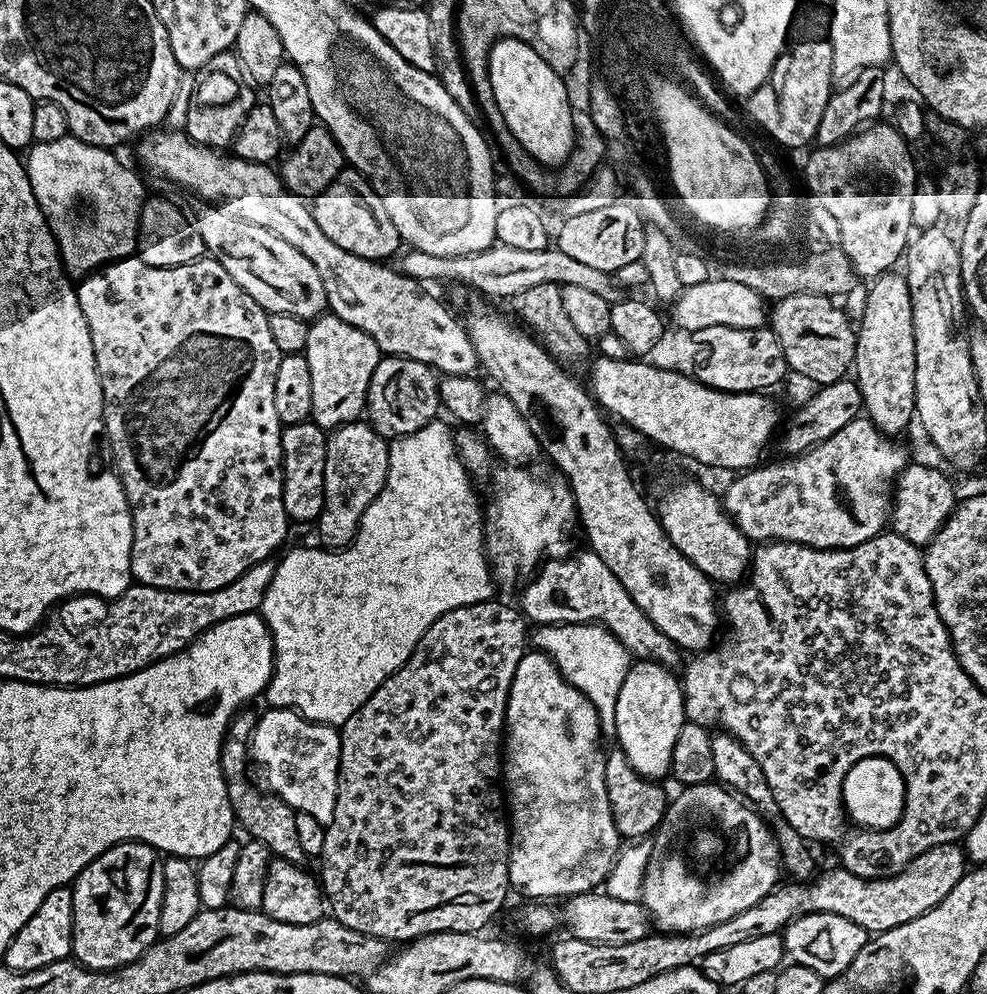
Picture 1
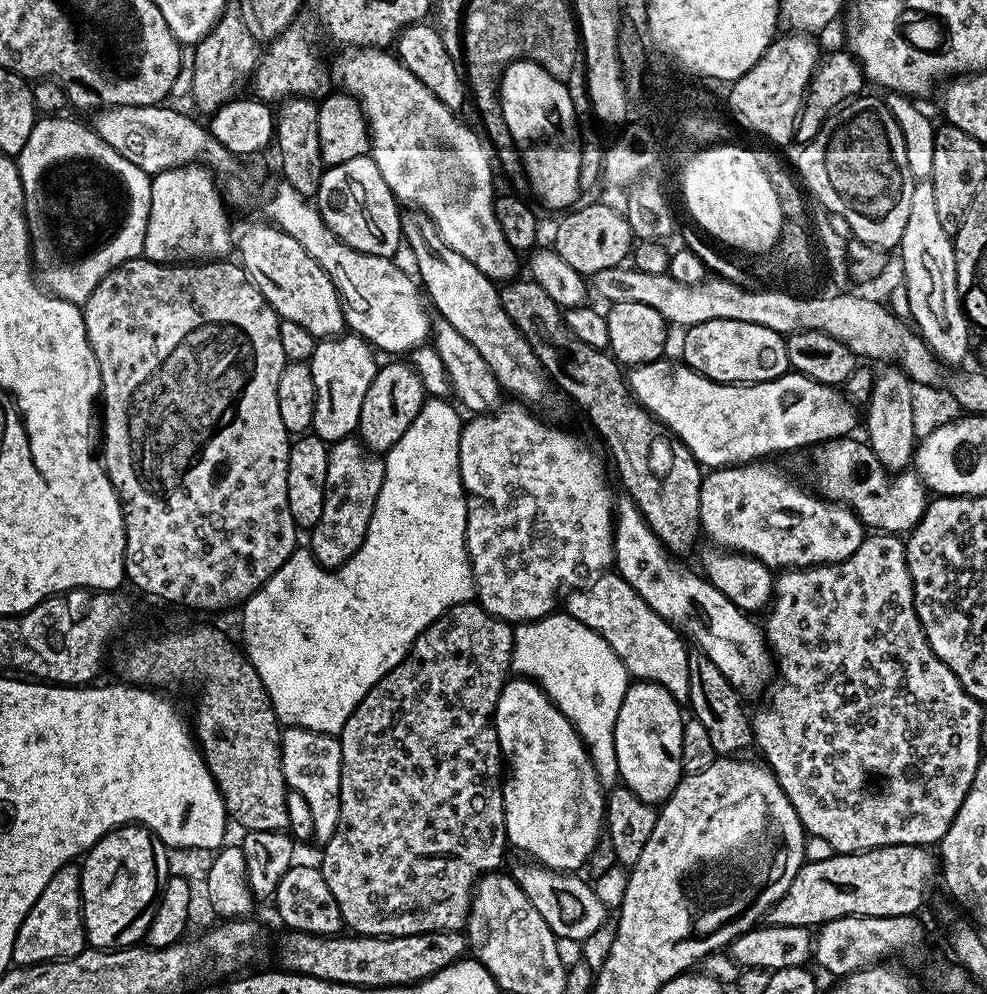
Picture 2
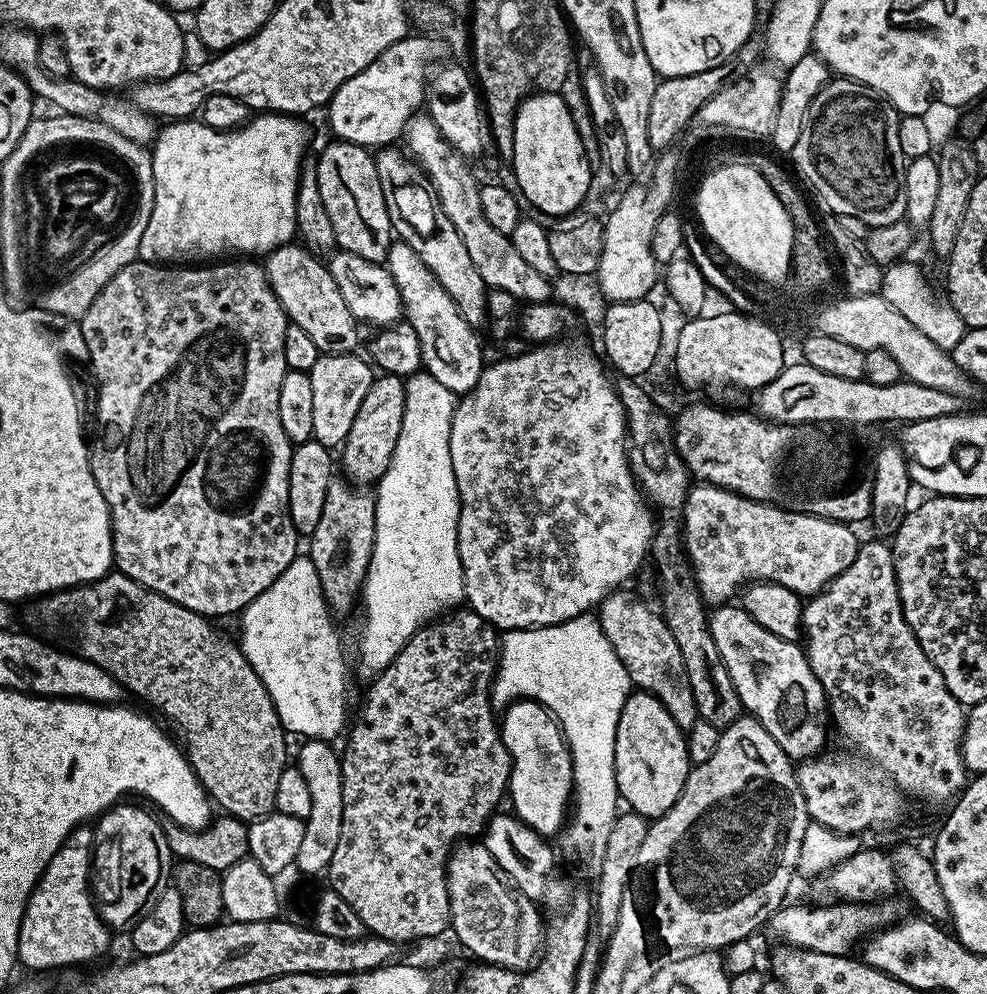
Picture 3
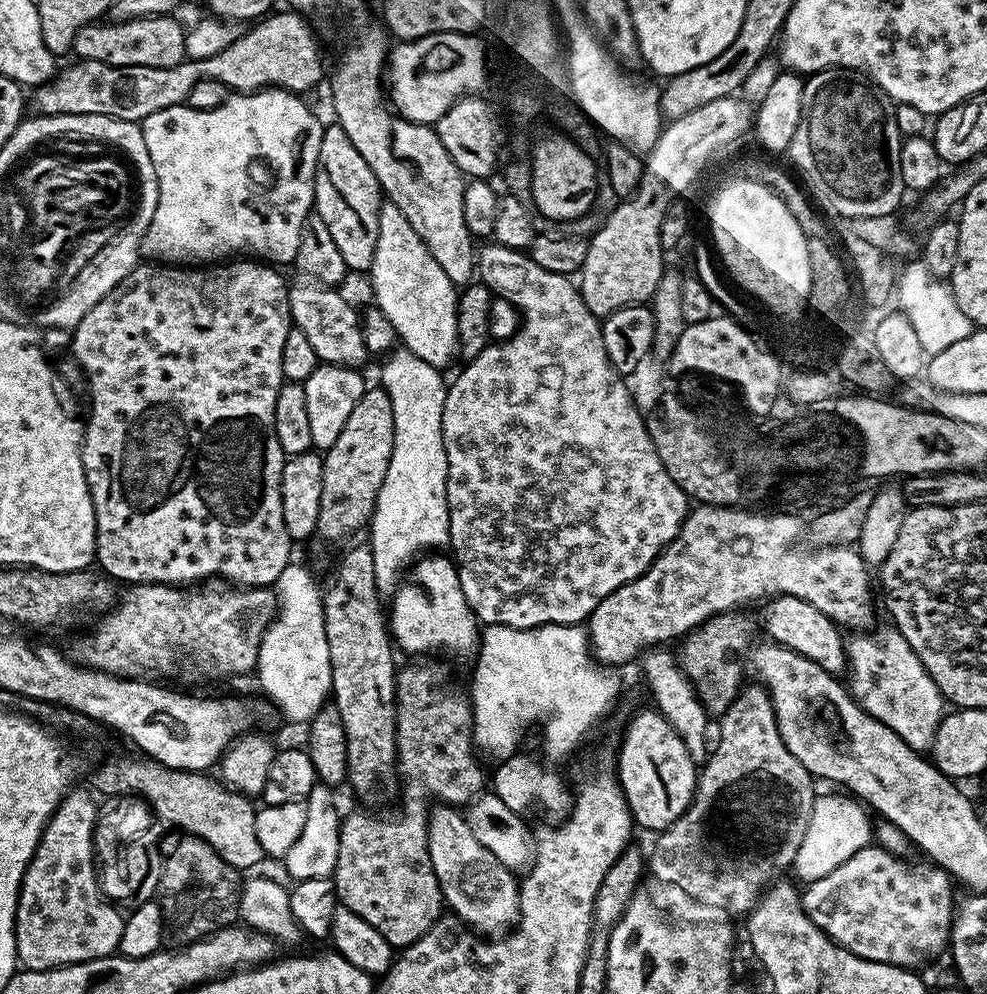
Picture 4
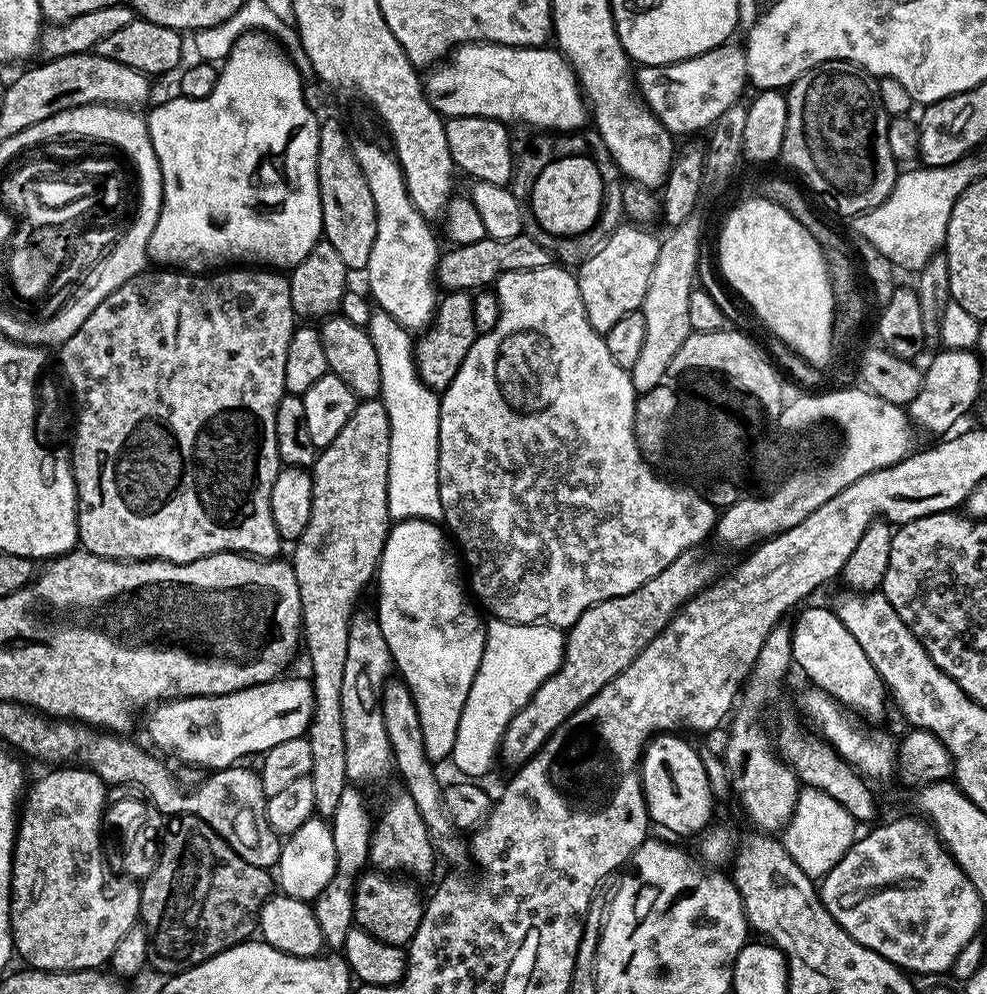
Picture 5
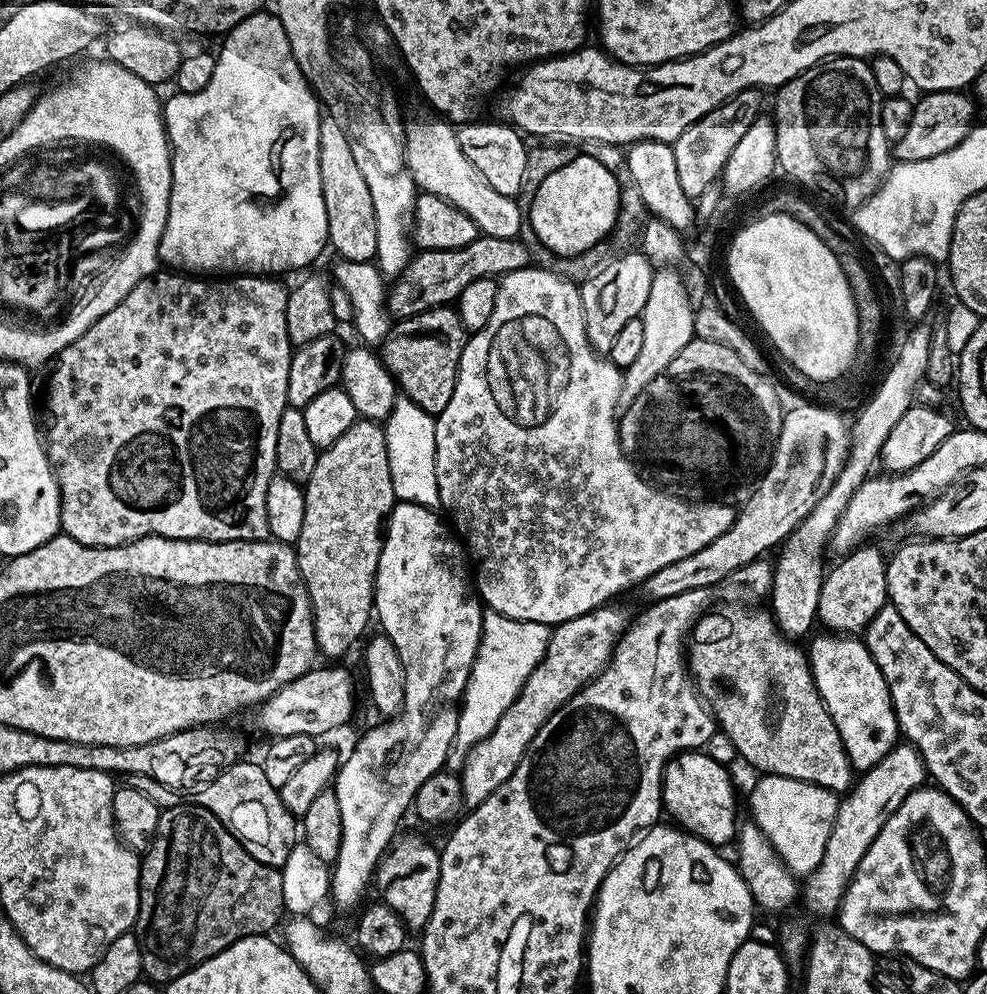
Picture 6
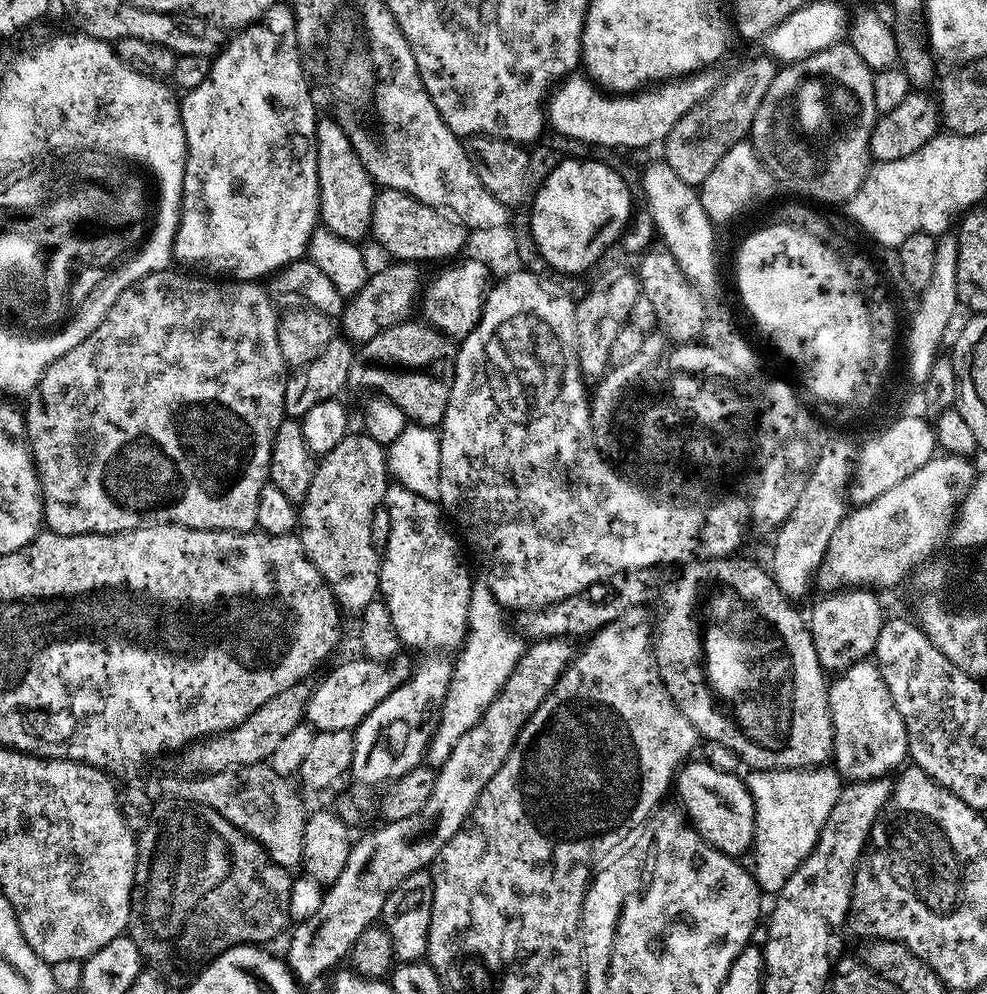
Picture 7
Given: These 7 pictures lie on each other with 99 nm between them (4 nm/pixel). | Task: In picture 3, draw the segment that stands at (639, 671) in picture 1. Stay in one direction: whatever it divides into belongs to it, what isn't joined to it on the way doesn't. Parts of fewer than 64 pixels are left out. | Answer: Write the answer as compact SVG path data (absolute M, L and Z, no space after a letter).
M639 690L629 695L618 718L614 758L616 788L621 801L631 811L655 818L666 814L666 810L678 802L690 771L688 742L657 696Z

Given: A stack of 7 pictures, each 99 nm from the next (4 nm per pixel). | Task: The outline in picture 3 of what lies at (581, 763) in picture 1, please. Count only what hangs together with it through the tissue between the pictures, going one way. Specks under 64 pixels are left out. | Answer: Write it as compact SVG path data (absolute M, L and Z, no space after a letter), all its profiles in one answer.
M515 700L503 709L499 721L500 739L512 759L507 795L517 820L533 828L539 836L552 838L565 827L574 796L572 787L572 752L555 716L537 700Z

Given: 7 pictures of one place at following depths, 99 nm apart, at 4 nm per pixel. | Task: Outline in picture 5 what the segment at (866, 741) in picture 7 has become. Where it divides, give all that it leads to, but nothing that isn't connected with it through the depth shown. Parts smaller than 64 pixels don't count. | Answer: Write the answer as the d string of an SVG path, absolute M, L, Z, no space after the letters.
M831 607L826 608L808 608L800 617L797 618L796 624L792 628L792 659L795 667L801 668L809 676L811 683L815 687L823 690L827 696L832 696L843 704L845 708L853 713L859 714L865 721L880 722L884 716L884 694L886 698L886 687L884 680L881 678L878 670L871 665L870 658L860 646L853 634L842 624Z

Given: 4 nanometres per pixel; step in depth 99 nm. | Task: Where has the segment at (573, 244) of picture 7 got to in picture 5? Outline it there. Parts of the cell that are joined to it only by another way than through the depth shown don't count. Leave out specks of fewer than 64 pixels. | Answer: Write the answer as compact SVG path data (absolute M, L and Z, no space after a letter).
M591 155L563 156L550 162L538 174L538 182L534 182L531 202L532 217L548 232L556 236L578 236L589 231L599 219L604 204L602 176Z

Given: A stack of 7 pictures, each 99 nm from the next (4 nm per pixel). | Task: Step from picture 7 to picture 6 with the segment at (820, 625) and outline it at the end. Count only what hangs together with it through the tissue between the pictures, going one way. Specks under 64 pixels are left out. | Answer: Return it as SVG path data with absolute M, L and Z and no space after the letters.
M857 546L847 553L836 565L827 569L824 581L822 582L822 590L818 598L818 610L816 615L819 623L825 624L825 629L831 630L836 634L860 634L865 631L867 625L875 617L882 608L889 603L888 583L886 582L886 574L888 566L886 556L883 556L876 548L864 548L865 546Z

